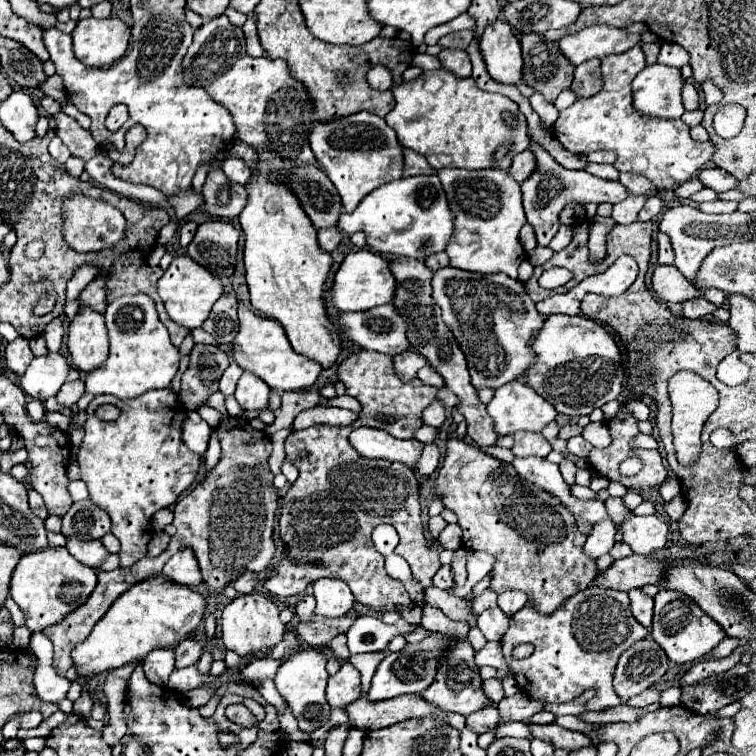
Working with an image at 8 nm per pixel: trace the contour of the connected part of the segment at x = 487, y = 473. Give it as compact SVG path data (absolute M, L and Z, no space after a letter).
M451 436L447 440L445 462L439 468L439 476L435 480L435 496L441 498L443 506L457 514L457 524L463 530L463 546L469 550L483 550L497 556L493 566L493 582L491 588L501 594L507 590L521 590L533 600L535 608L543 614L551 614L557 610L569 596L579 590L585 590L591 580L597 576L597 564L593 558L585 556L583 544L587 540L585 534L577 530L575 518L563 502L555 496L547 494L543 488L535 484L527 484L511 464L505 464L475 446Z

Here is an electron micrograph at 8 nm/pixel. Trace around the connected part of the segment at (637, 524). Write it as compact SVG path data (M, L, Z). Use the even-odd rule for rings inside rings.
M631 516L623 526L623 540L631 546L635 554L653 554L665 548L667 542L667 522L659 516Z

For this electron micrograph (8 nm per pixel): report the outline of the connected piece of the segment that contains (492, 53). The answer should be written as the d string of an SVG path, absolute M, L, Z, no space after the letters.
M495 22L489 26L479 40L483 46L483 58L487 64L487 72L495 82L501 84L519 84L523 78L523 58L517 36L513 34L507 22Z

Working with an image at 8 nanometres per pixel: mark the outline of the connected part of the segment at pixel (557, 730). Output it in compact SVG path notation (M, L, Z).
M529 724L529 730L533 734L533 738L545 740L549 744L553 744L555 748L567 748L567 750L577 750L577 748L585 748L591 746L591 738L581 734L581 732L573 732L573 730L565 730L559 724Z

